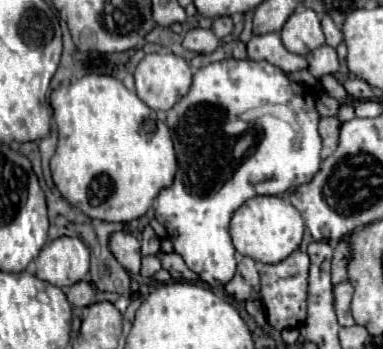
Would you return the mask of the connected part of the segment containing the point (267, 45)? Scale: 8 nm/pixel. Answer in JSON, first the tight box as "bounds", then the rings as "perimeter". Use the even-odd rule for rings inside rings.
{"bounds":[248,32,308,72],"perimeter":[[[276,32],[252,36],[252,40],[248,42],[248,58],[272,60],[272,64],[276,64],[278,68],[284,68],[284,72],[296,72],[306,68],[308,64],[302,56],[288,52],[280,42],[280,34]]]}

